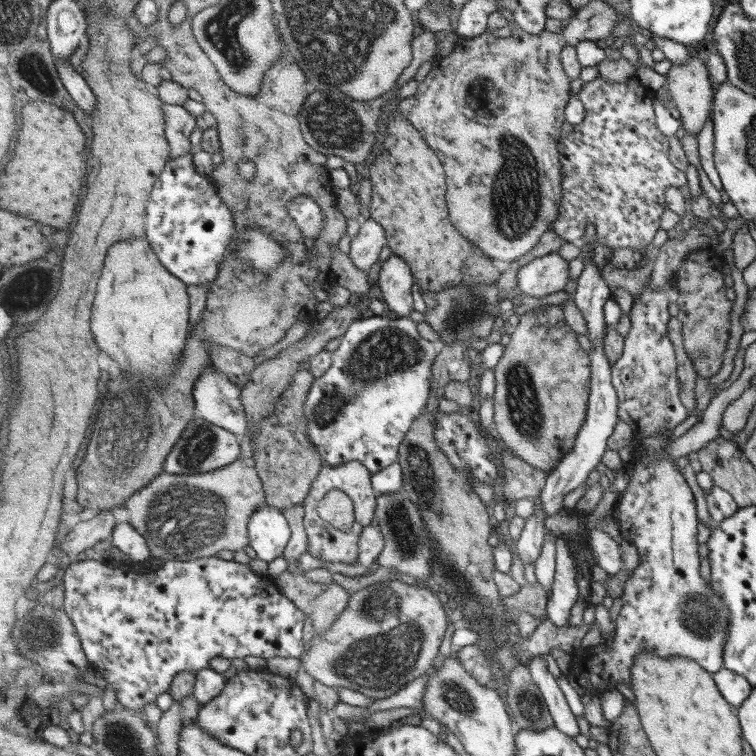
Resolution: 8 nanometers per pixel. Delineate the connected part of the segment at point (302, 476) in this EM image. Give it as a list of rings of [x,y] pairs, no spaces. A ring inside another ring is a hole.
[[[301,368],[292,378],[291,387],[276,403],[276,412],[256,426],[253,444],[256,445],[254,467],[261,471],[266,490],[266,502],[281,512],[285,508],[303,505],[313,490],[313,481],[325,468],[326,460],[318,453],[317,447],[308,437],[308,420],[304,413],[305,403],[313,388],[315,377],[310,369]]]

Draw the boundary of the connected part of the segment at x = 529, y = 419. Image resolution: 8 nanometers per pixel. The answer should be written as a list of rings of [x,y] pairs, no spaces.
[[[545,305],[542,313],[519,316],[510,330],[511,339],[495,368],[496,393],[493,396],[492,430],[516,455],[547,474],[573,450],[576,437],[588,418],[588,404],[592,392],[592,356],[581,349],[578,333],[566,323],[561,305]]]

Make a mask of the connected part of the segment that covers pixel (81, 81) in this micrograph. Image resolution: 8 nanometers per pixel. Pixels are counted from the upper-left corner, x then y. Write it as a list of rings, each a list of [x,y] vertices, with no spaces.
[[[57,59],[55,67],[63,78],[62,83],[77,101],[79,108],[83,108],[85,114],[91,118],[99,102],[87,79],[73,68],[68,59]]]

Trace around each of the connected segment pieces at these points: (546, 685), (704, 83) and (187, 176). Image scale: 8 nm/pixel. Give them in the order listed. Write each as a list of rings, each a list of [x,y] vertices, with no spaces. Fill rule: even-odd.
[[[543,656],[533,657],[528,668],[532,672],[534,681],[539,685],[543,698],[549,707],[556,728],[568,736],[575,737],[579,735],[579,722],[575,714],[571,712],[565,694],[559,688],[557,678],[549,672],[547,660]]]
[[[690,56],[686,63],[672,65],[667,77],[669,93],[671,94],[669,103],[672,103],[679,111],[680,121],[683,123],[686,134],[698,136],[706,122],[711,119],[713,102],[717,91],[710,77],[708,63],[705,64],[703,58],[699,58],[699,56]]]
[[[194,151],[170,159],[152,190],[146,235],[160,261],[188,285],[197,286],[216,281],[226,258],[243,259],[255,270],[274,271],[287,258],[285,247],[258,228],[238,232],[236,218],[218,192],[213,177],[202,176],[195,170]]]

